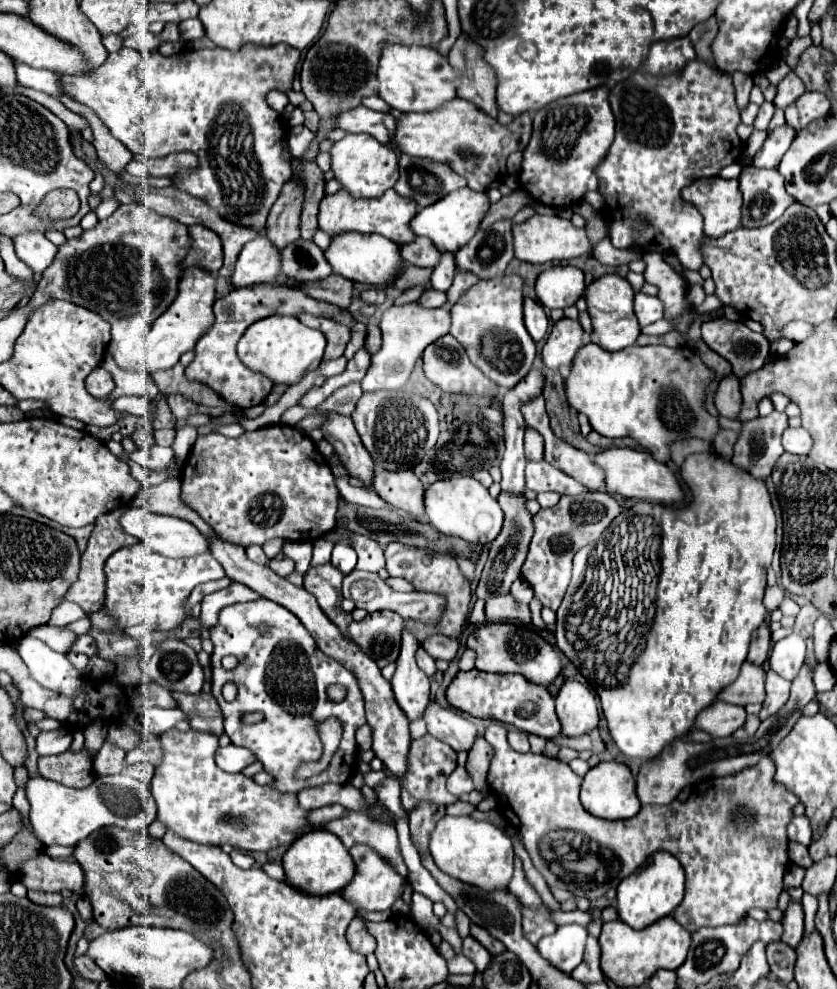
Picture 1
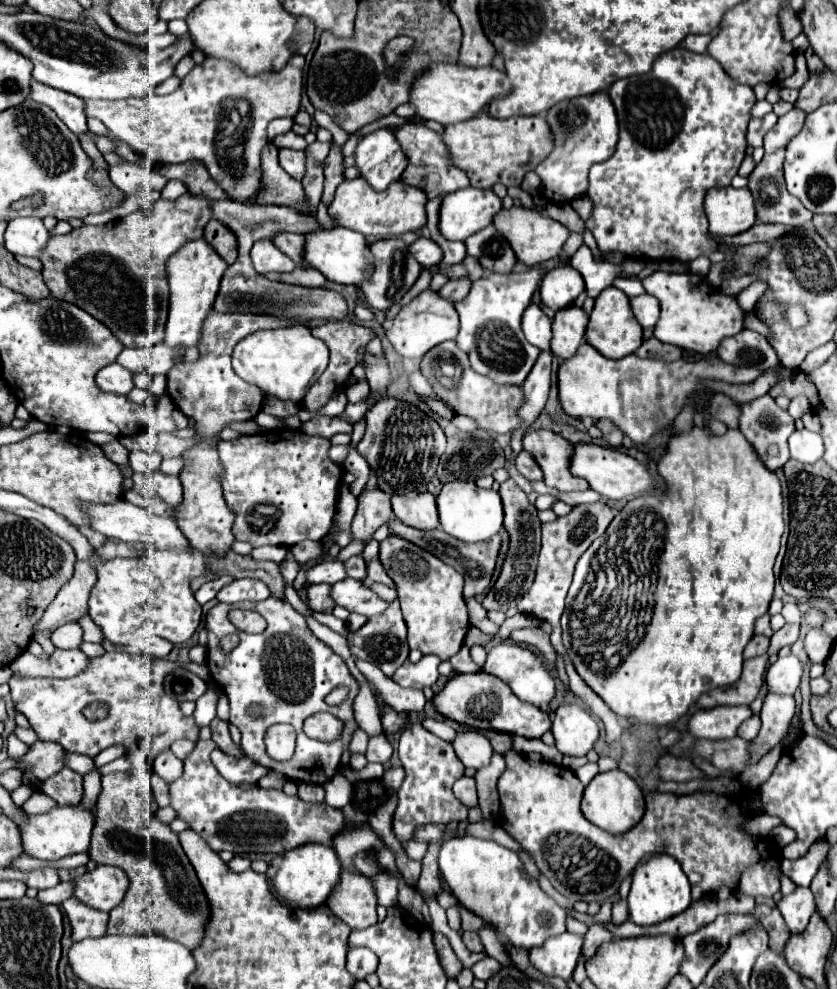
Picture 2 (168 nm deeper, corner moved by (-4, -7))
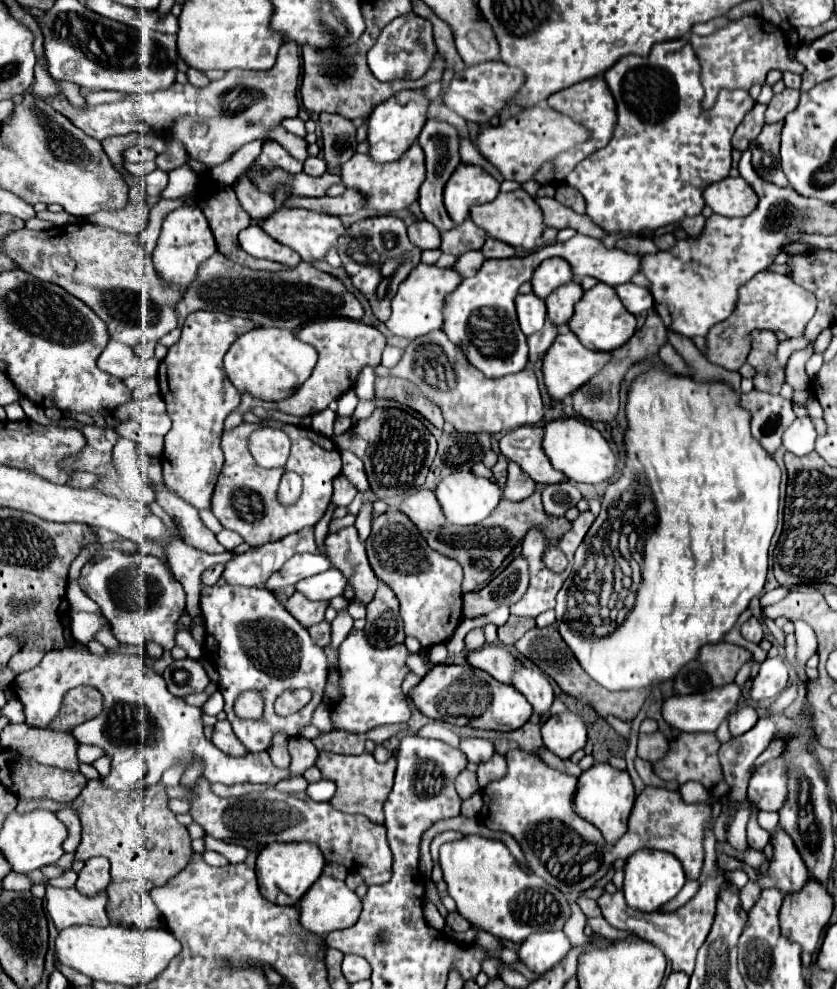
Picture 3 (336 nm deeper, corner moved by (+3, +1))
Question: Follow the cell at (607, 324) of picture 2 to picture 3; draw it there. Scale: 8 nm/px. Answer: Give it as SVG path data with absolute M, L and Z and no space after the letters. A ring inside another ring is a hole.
M599 282L591 290L587 290L579 300L575 314L569 322L569 328L571 332L575 332L575 336L581 340L583 346L601 352L613 352L635 334L635 316L625 310L619 296L615 294L615 288Z

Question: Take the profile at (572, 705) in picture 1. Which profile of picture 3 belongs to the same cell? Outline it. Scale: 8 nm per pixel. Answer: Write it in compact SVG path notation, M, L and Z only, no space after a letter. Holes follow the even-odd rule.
M567 710L551 716L541 728L543 744L559 758L569 758L573 752L581 750L587 740L587 726L583 716Z

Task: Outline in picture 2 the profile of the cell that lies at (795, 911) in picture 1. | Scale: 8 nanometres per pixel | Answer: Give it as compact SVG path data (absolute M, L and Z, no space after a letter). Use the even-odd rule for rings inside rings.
M796 886L796 890L792 894L782 896L782 900L776 906L782 912L786 924L792 932L802 932L812 916L812 910L816 910L810 888L802 888L802 886Z

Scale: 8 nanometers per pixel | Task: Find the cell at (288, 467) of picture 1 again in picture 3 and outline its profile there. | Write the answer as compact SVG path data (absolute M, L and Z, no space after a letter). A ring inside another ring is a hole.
M271 420L271 428L287 430L287 436L291 440L291 456L287 460L285 470L297 472L303 478L303 492L299 500L291 506L281 504L277 500L277 490L279 490L279 480L283 476L283 470L265 470L257 466L257 462L249 452L249 436L263 426L265 424L243 422L237 428L223 432L221 450L225 454L225 464L219 474L219 480L213 492L213 506L211 506L211 512L217 516L223 528L237 532L251 546L261 546L265 542L281 540L287 534L299 532L301 528L315 526L323 518L331 502L333 478L341 472L341 454L331 438L311 428Z

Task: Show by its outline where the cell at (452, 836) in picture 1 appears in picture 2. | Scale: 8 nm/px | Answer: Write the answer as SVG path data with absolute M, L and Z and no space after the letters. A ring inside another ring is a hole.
M474 836L452 838L442 846L438 864L456 900L466 910L480 916L490 928L506 936L512 946L530 950L540 946L548 936L566 930L566 910L544 894L538 882L524 872L514 850Z

